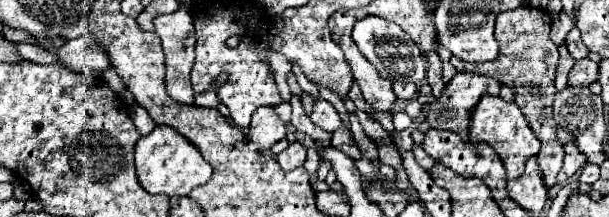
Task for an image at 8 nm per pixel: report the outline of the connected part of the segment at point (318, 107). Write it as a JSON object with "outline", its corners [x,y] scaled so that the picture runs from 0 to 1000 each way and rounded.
{"outline":[[[519,456],[516,465],[516,502],[509,521],[509,548],[512,548],[512,567],[519,585],[525,585],[525,594],[532,594],[539,613],[548,604],[548,594],[555,594],[562,576],[562,548],[552,521],[548,484],[539,475],[539,465],[532,465],[532,456]]]}

